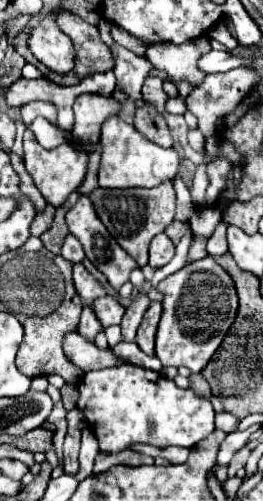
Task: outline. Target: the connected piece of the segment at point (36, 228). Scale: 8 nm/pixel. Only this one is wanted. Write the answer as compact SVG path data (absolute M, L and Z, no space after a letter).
M47 204L45 210L43 210L41 214L37 214L37 218L33 220L33 224L31 224L31 234L33 234L33 236L41 236L41 234L45 232L45 228L51 226L53 216L55 216L55 206L49 206L49 204Z

